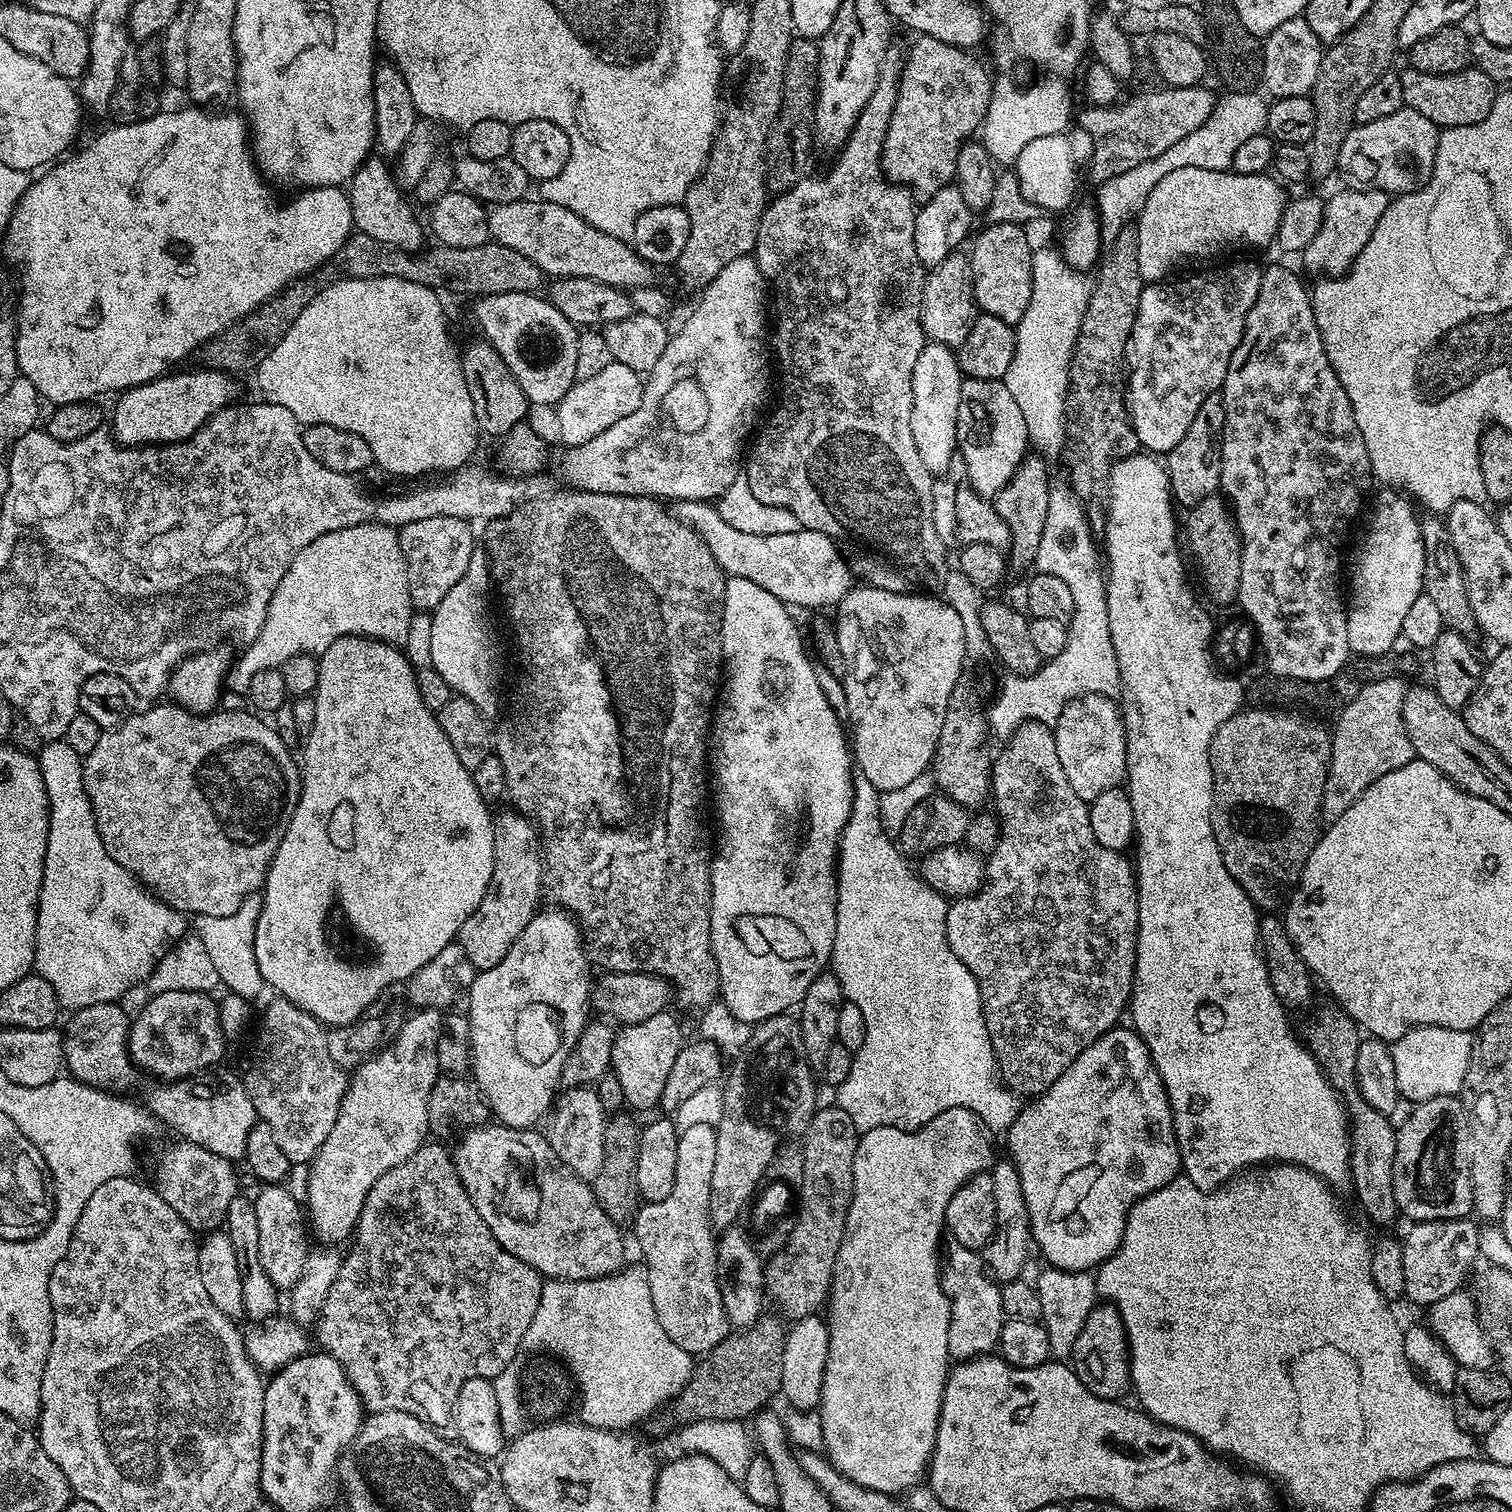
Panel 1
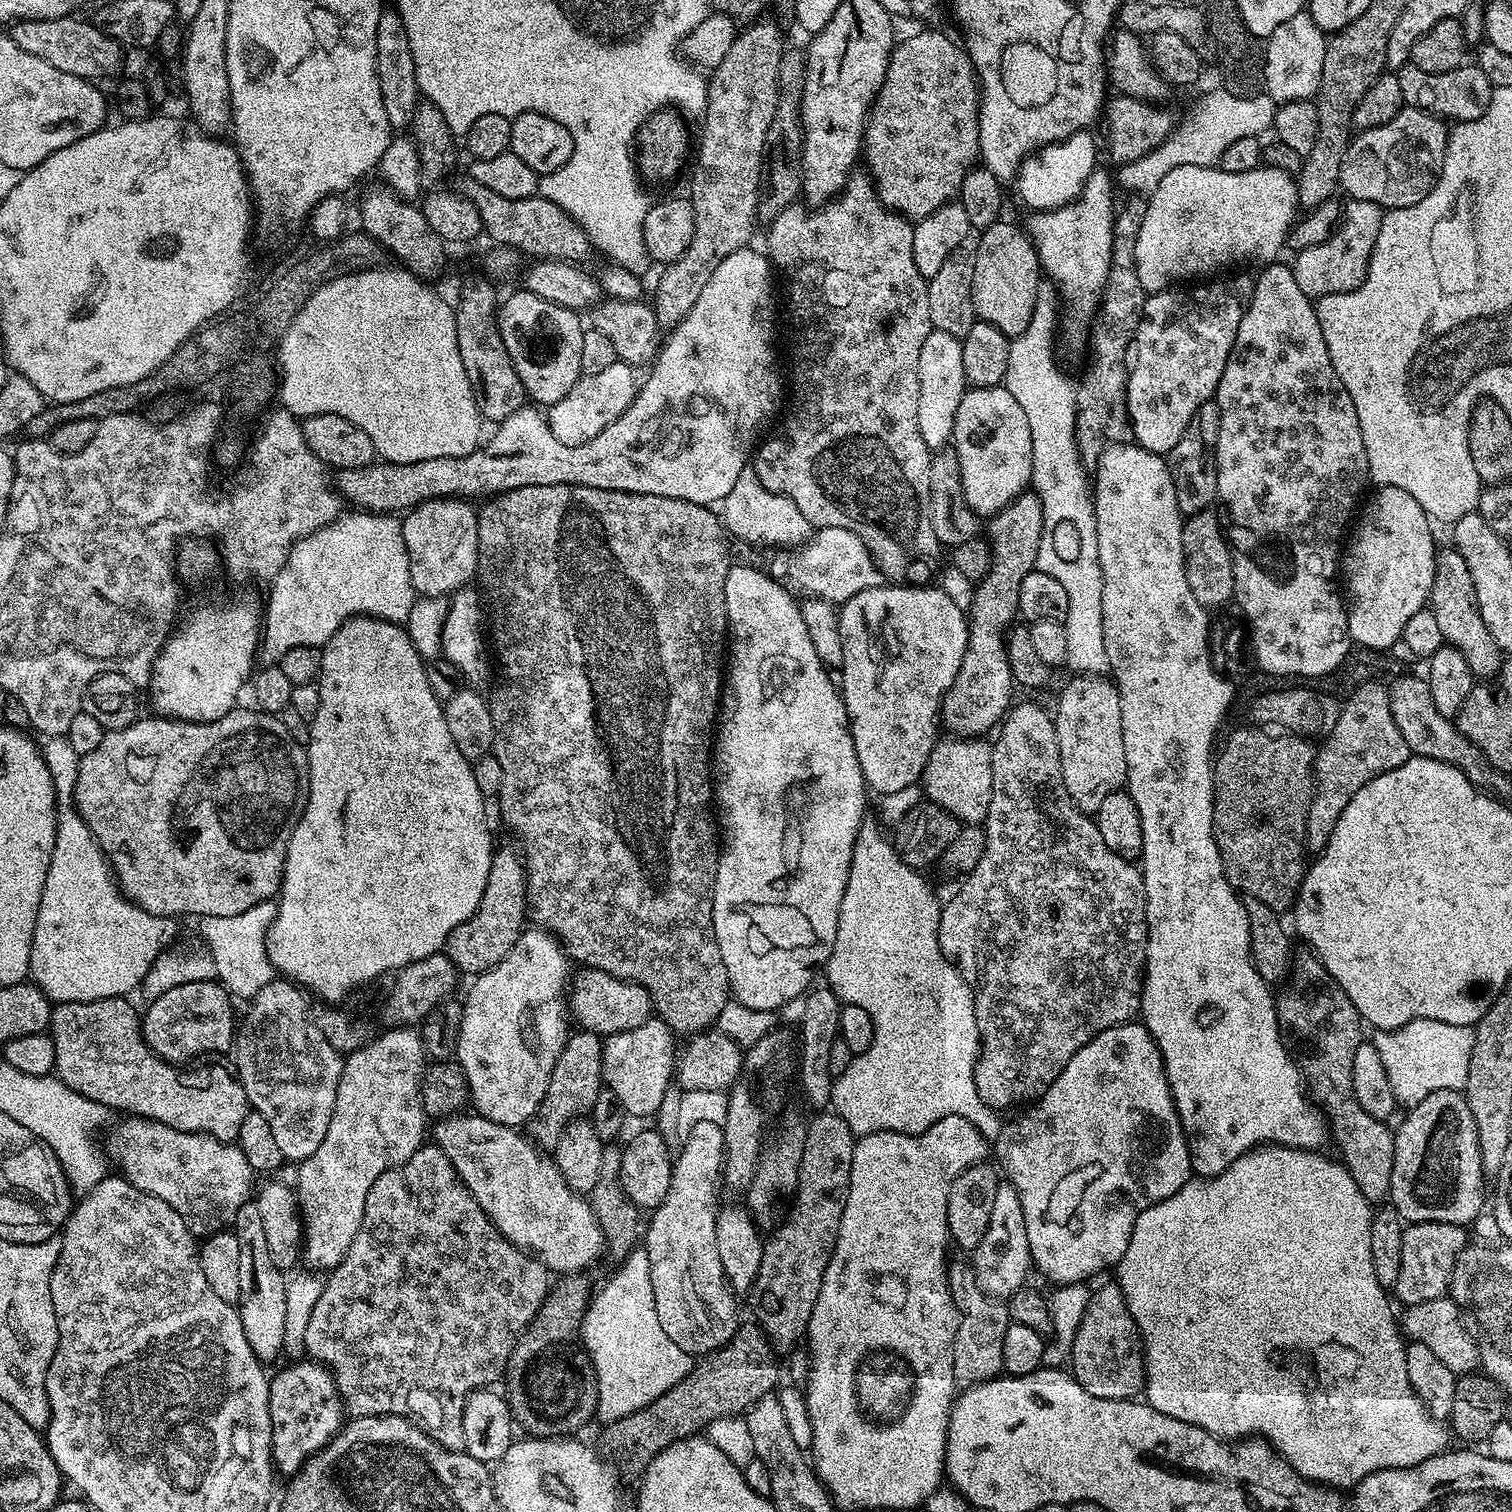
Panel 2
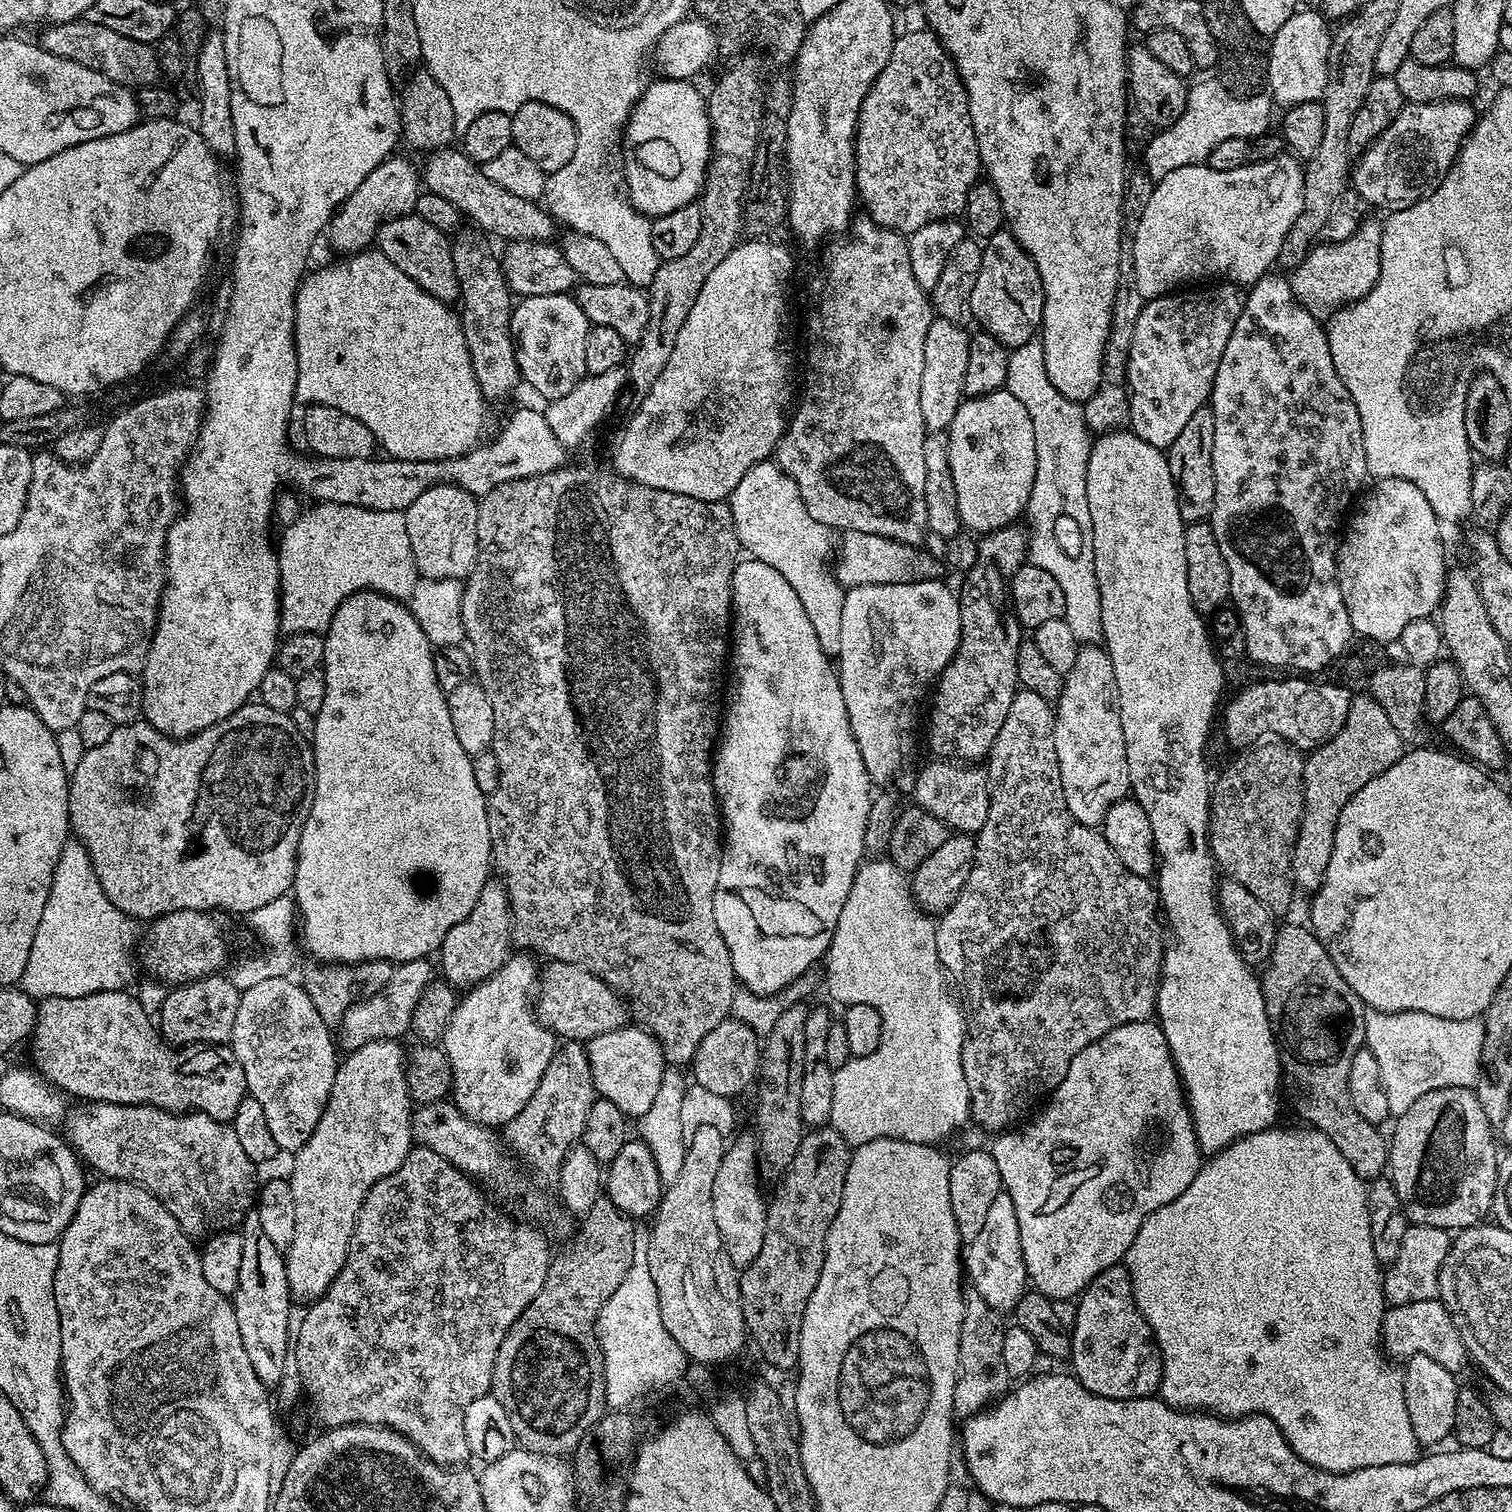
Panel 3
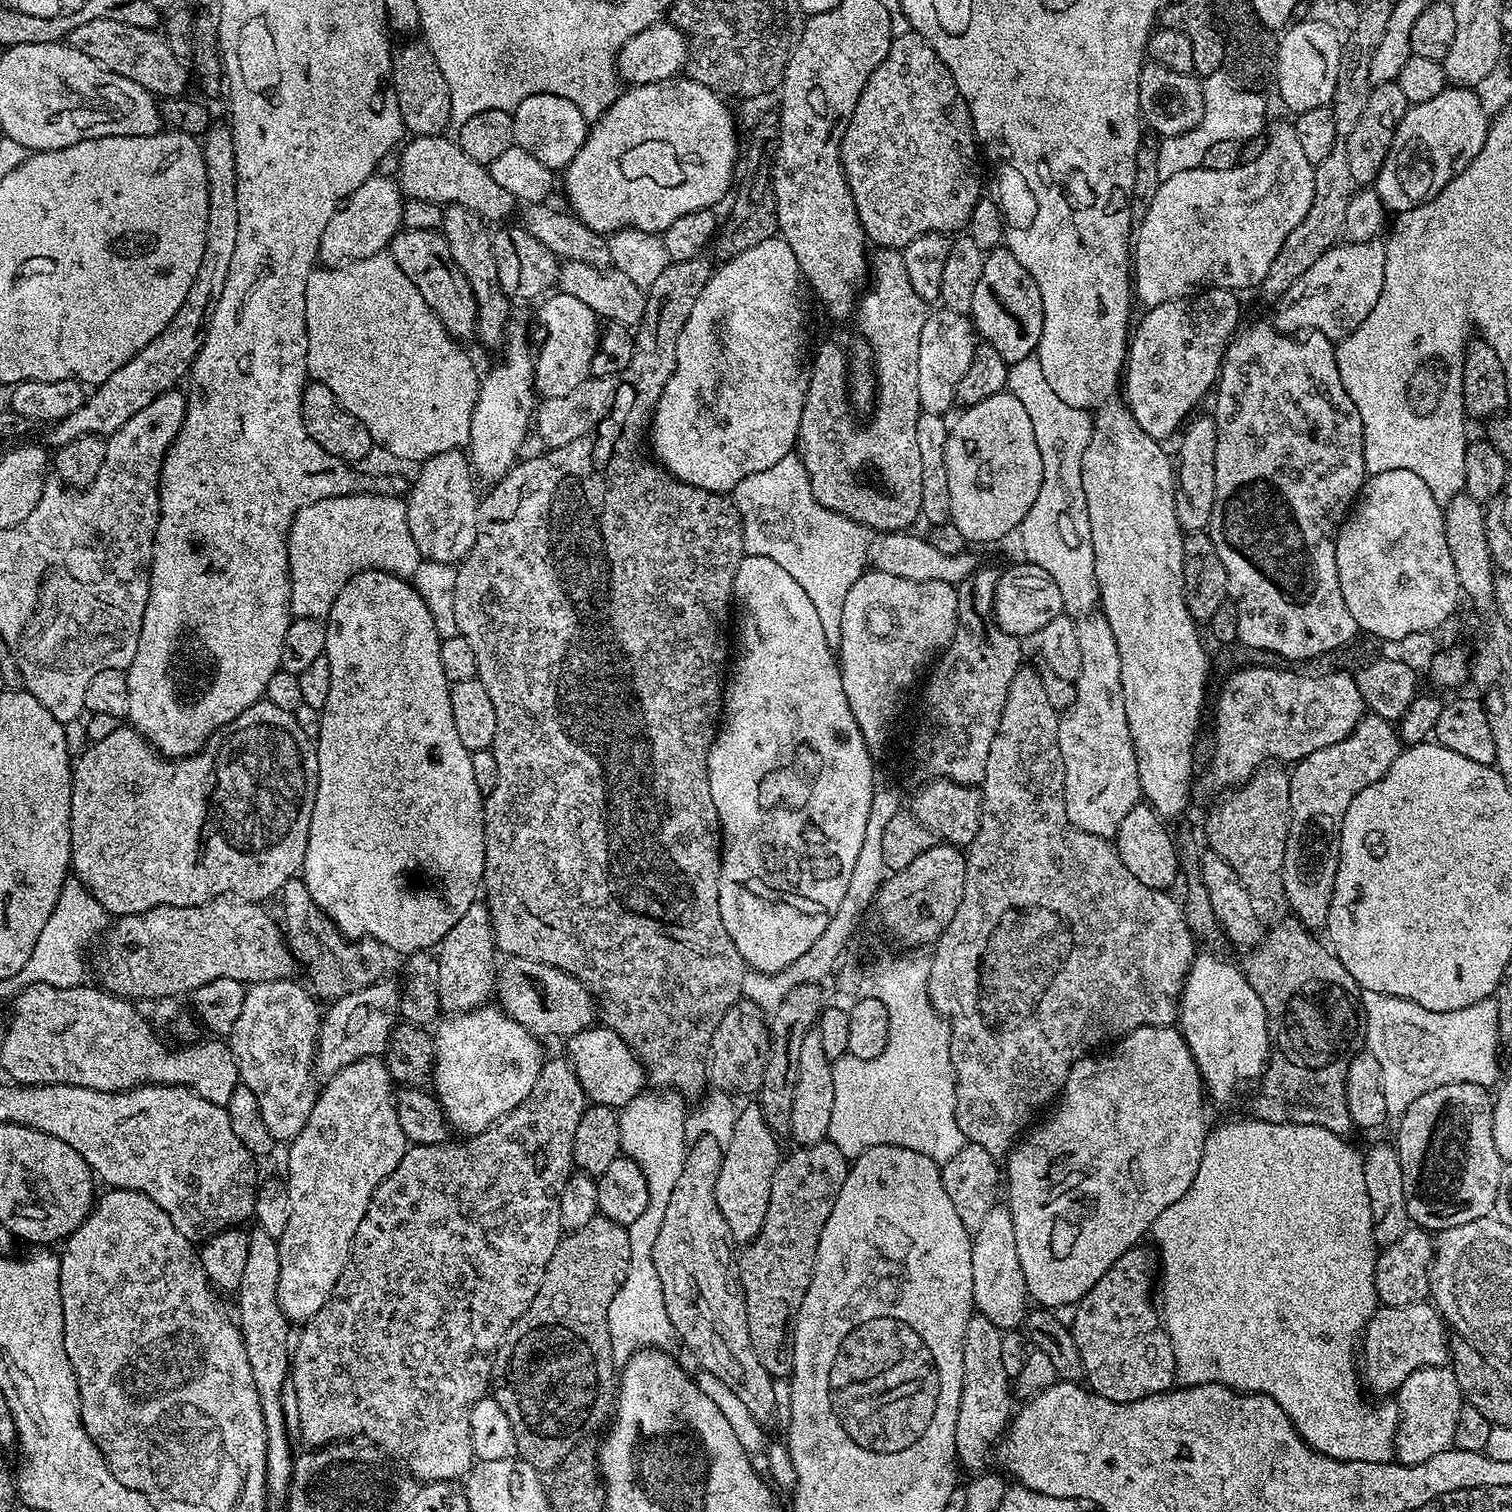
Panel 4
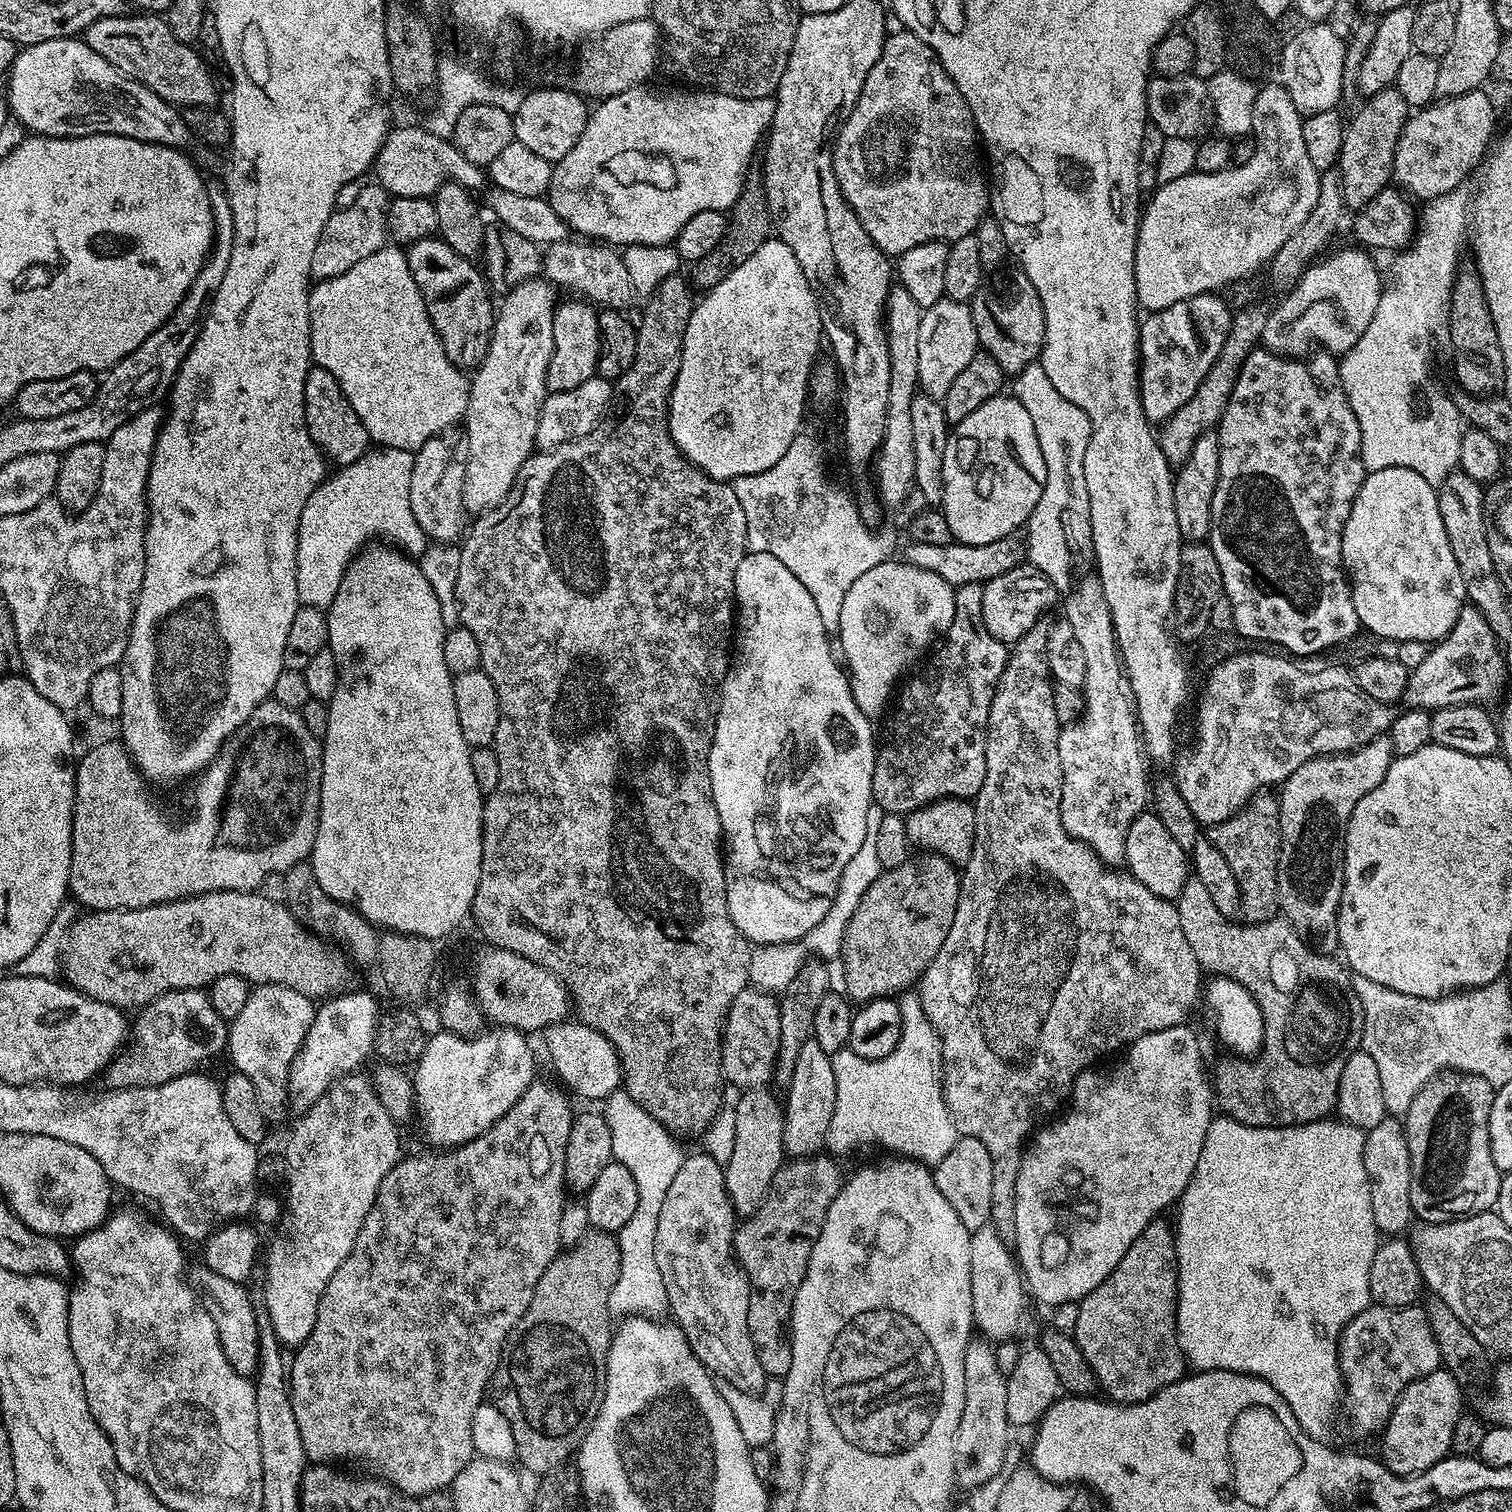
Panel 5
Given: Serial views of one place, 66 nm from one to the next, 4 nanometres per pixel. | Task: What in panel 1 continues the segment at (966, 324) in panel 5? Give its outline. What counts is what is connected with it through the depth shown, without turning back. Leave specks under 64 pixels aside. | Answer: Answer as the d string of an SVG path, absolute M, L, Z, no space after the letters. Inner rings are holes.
M925 343L922 354L918 354L918 362L914 362L914 406L910 410L910 434L914 434L918 458L922 458L926 470L933 474L947 472L950 458L958 452L956 427L961 379L955 351L941 344Z

